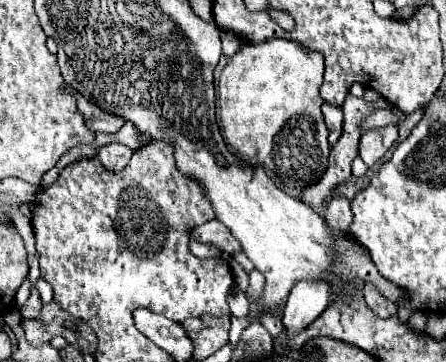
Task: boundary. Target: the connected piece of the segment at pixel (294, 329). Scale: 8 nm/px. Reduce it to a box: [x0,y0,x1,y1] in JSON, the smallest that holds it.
[282,281,332,337]

